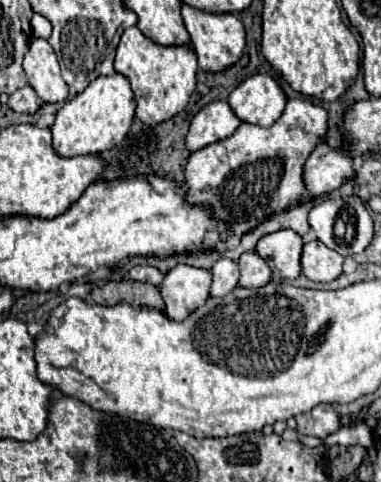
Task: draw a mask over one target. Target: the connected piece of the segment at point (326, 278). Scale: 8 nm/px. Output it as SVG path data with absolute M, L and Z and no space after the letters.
M315 240L303 246L301 268L313 282L333 282L343 274L343 256Z

